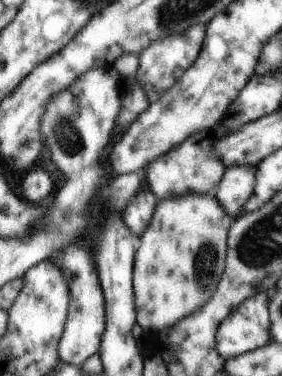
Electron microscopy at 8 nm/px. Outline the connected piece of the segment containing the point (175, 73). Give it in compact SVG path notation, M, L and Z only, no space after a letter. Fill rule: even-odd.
M195 24L178 34L167 36L163 41L156 41L139 52L139 67L136 72L137 82L148 92L150 102L160 98L168 88L172 88L182 74L188 70L200 54L207 25Z

